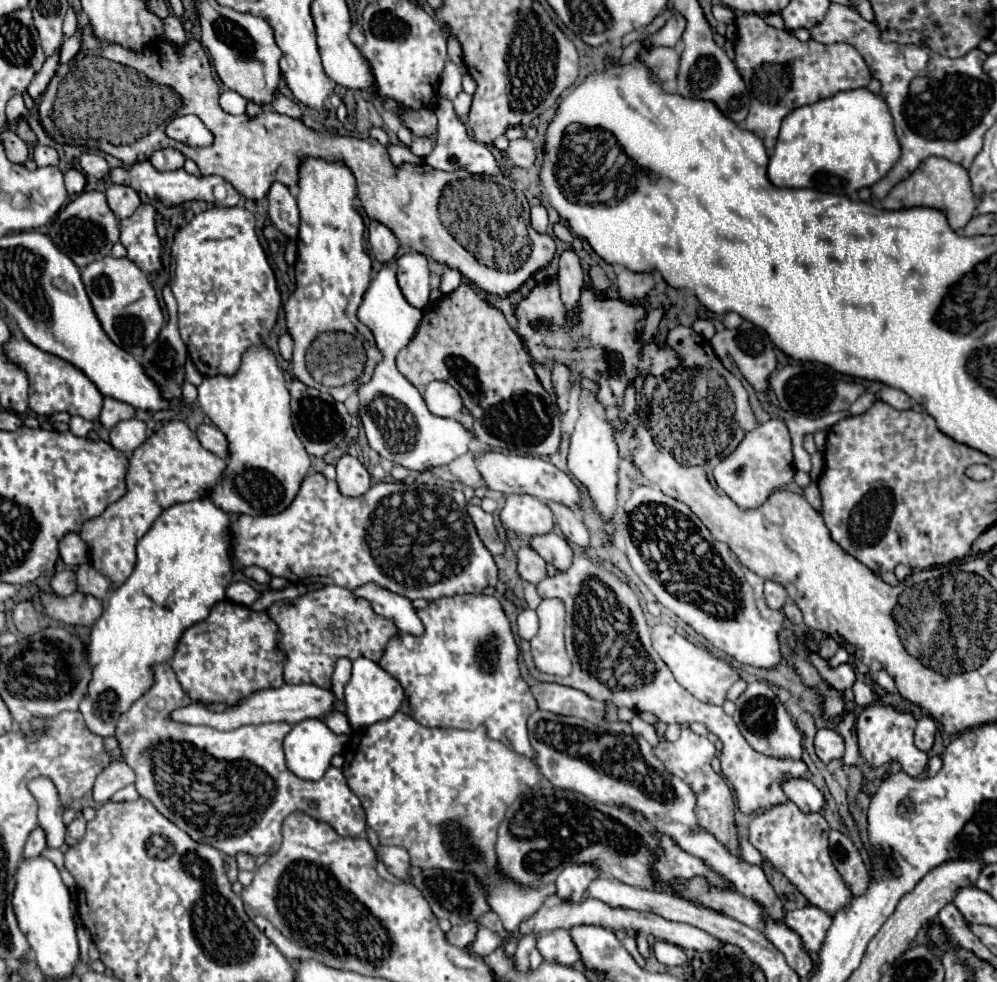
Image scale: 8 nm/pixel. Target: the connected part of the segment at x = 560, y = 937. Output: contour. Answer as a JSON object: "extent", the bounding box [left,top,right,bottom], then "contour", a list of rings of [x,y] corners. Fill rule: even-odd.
{"extent":[537,928,579,966],"contour":[[[559,928],[559,930],[553,930],[553,932],[539,934],[537,948],[547,962],[571,966],[579,960],[579,952],[577,952],[571,936],[569,936],[569,930]]]}

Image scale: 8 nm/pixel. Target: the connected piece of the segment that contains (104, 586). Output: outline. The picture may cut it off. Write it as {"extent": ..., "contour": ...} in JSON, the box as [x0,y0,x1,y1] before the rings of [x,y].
{"extent":[77,564,111,598],"contour":[[[81,564],[77,568],[77,590],[83,594],[93,594],[95,598],[105,598],[111,590],[111,580],[95,570],[91,564]]]}

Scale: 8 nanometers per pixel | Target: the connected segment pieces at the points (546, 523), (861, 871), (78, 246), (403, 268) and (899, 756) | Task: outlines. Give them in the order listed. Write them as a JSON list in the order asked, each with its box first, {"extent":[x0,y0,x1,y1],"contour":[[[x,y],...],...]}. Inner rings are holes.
[{"extent":[501,496,553,538],"contour":[[[507,496],[507,502],[501,510],[501,524],[507,534],[531,538],[543,536],[553,530],[551,510],[533,496]]]},{"extent":[829,830,869,896],"contour":[[[831,830],[829,834],[829,850],[835,868],[841,872],[845,882],[849,884],[853,896],[861,896],[867,890],[869,872],[859,856],[857,846],[839,830]]]},{"extent":[49,190,119,268],"contour":[[[91,190],[77,196],[57,214],[49,228],[49,236],[53,244],[75,262],[77,268],[83,268],[111,254],[113,244],[119,242],[119,220],[109,210],[109,206],[105,206],[105,194]]]},{"extent":[397,252,429,308],"contour":[[[407,252],[397,260],[397,280],[407,302],[425,308],[429,302],[429,260],[421,252]]]},{"extent":[857,704,927,776],"contour":[[[871,704],[863,708],[863,712],[857,716],[857,738],[859,738],[859,752],[861,756],[873,766],[881,766],[889,760],[901,762],[901,768],[909,776],[921,776],[927,770],[927,754],[915,748],[913,744],[913,732],[915,732],[917,720],[909,712],[897,712],[893,706],[881,706]]]}]

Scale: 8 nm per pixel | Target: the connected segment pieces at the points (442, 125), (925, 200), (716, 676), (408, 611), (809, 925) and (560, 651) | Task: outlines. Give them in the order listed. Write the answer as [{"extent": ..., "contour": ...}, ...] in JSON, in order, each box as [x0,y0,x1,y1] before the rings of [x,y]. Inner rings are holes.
[{"extent":[425,98,499,174],"contour":[[[439,98],[435,114],[439,118],[439,126],[437,126],[437,136],[435,136],[435,148],[433,152],[425,158],[425,162],[437,170],[445,170],[445,172],[453,172],[459,168],[465,168],[471,174],[497,174],[499,166],[493,158],[493,154],[489,152],[489,148],[485,144],[479,144],[477,140],[473,140],[467,134],[465,124],[457,118],[451,100],[447,98]]]},{"extent":[883,156,975,232],"contour":[[[929,156],[919,164],[919,168],[903,182],[899,182],[885,198],[883,208],[885,210],[899,210],[899,208],[911,208],[911,206],[929,206],[945,212],[951,228],[957,232],[961,230],[975,212],[975,194],[971,192],[967,170],[959,164],[949,162],[947,158]]]},{"extent":[651,622,739,704],"contour":[[[659,622],[651,628],[651,640],[653,640],[653,648],[657,650],[657,654],[661,656],[661,660],[671,668],[675,680],[689,690],[695,698],[703,700],[703,702],[711,702],[711,704],[723,704],[725,694],[729,690],[729,686],[739,680],[739,674],[725,662],[715,658],[713,654],[709,654],[703,648],[697,648],[695,644],[691,644],[687,638],[683,638],[673,626]]]},{"extent":[353,584,423,634],"contour":[[[363,584],[363,588],[355,588],[353,596],[369,600],[371,608],[395,622],[401,632],[409,634],[423,634],[423,624],[415,614],[411,600],[405,596],[395,596],[395,592],[387,592],[387,588],[379,588],[379,584]]]},{"extent":[785,904,831,954],"contour":[[[807,904],[803,908],[785,912],[785,922],[789,928],[793,928],[801,936],[805,950],[811,954],[817,954],[819,944],[823,944],[823,936],[827,934],[827,928],[831,926],[831,916],[823,912],[821,908]]]},{"extent":[531,600,571,676],"contour":[[[541,600],[539,608],[539,632],[531,640],[531,654],[535,666],[541,672],[567,676],[571,672],[571,662],[565,652],[563,626],[565,608],[561,600]]]}]

